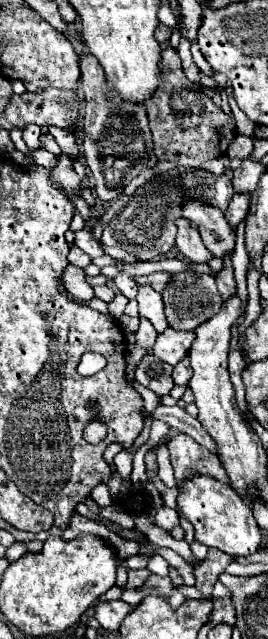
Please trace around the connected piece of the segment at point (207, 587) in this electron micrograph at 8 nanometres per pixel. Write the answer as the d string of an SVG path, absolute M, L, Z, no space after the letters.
M212 548L208 552L206 560L194 568L194 576L196 579L195 587L202 594L212 594L214 584L218 582L218 576L226 570L226 566L232 562L232 558L224 552L218 552L216 548Z

